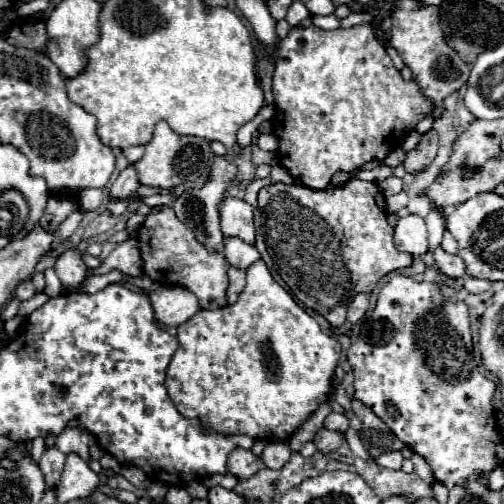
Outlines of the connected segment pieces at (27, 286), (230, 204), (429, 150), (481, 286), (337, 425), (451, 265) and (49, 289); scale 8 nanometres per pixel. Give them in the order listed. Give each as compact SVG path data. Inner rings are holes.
M23 280L23 284L19 284L15 290L17 300L29 300L29 298L33 298L33 294L35 294L35 286L31 280Z
M225 198L219 206L219 218L223 236L239 236L249 244L255 242L253 208L245 200Z
M435 130L423 134L423 136L421 136L421 142L417 144L417 148L411 150L411 152L407 152L407 158L405 158L405 162L403 162L405 170L407 170L409 174L419 174L419 172L423 172L423 170L433 162L435 154L437 154L437 146L439 146L439 144L437 144L437 134L435 134Z
M465 278L463 282L463 288L469 292L469 294L481 294L485 290L491 288L491 282L489 280L479 280L479 278Z
M331 412L331 414L325 418L323 426L345 434L345 432L349 430L349 418L347 418L347 414L335 414L335 412Z
M437 246L437 248L433 250L433 258L435 258L435 262L437 262L437 268L439 268L443 274L447 274L447 276L451 276L451 278L461 278L461 276L465 276L465 264L463 264L463 260L461 260L459 256L447 254L441 246Z
M49 268L49 270L45 270L45 280L47 280L47 286L45 286L45 292L49 294L49 296L59 296L61 292L63 292L63 286L59 284L59 278L55 276L55 272L53 272L53 268Z

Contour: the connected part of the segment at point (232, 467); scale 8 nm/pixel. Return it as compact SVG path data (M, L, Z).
M235 448L227 460L227 472L237 476L239 480L251 478L259 470L257 456L251 450L245 448Z

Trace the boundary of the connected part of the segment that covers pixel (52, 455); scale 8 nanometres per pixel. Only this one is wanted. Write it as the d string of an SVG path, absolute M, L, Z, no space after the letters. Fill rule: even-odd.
M57 448L43 452L43 458L39 462L39 470L45 476L45 488L47 490L53 490L57 486L57 474L61 476L63 464L65 464L65 454L59 452Z

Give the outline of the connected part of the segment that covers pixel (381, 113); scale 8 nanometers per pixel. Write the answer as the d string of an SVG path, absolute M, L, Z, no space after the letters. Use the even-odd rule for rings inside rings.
M369 24L337 30L291 28L287 38L277 44L273 96L277 106L273 118L273 134L279 140L277 160L293 178L313 190L325 190L335 172L353 172L367 162L383 162L423 118L445 116L445 108L427 98L415 80L403 80Z

